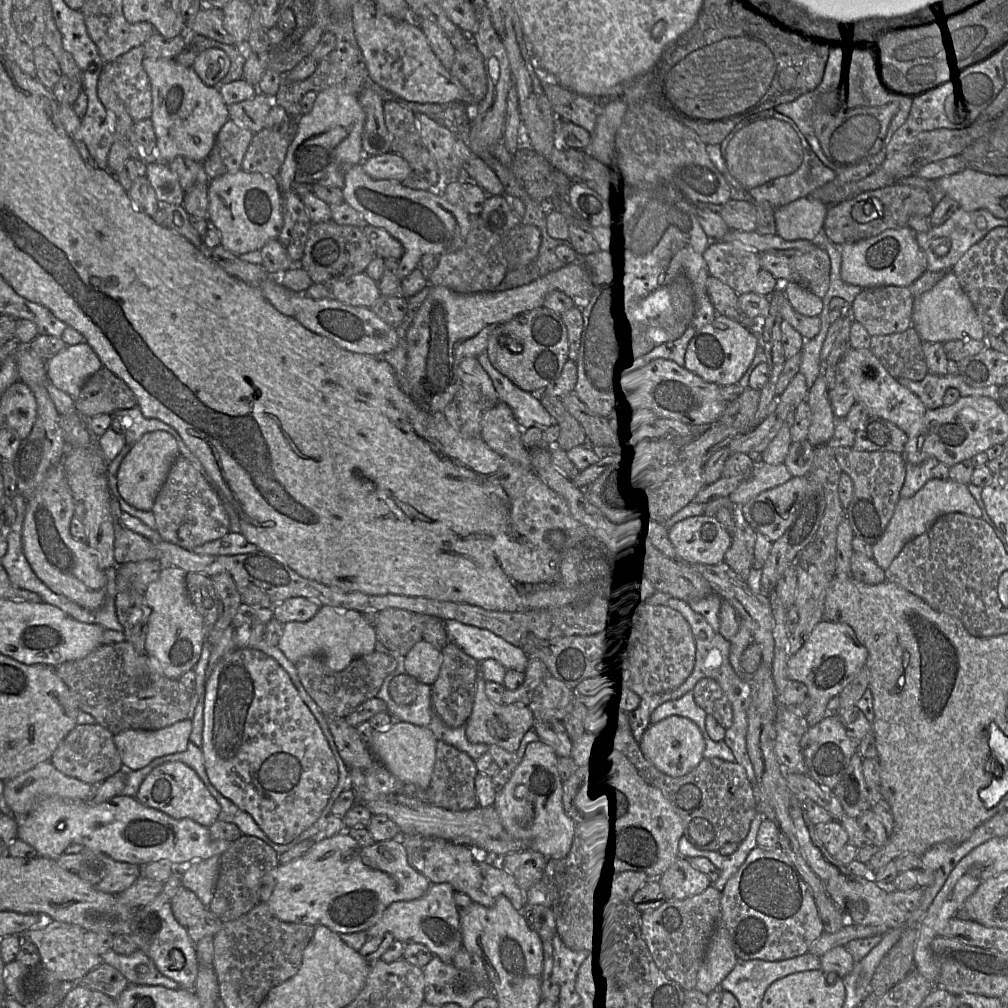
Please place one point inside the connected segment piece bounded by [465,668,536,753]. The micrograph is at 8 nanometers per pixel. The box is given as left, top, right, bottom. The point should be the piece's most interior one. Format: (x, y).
(504, 726)

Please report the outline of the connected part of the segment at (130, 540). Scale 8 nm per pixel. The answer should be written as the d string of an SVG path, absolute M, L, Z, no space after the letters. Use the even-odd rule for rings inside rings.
M113 496L110 500L115 543L114 555L116 564L126 564L143 560L157 560L158 549L146 537L129 530L121 519L122 510L119 502Z

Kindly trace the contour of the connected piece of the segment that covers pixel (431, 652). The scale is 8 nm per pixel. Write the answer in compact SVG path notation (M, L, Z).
M417 642L404 656L406 673L419 682L432 685L438 678L442 665L442 654L429 642Z

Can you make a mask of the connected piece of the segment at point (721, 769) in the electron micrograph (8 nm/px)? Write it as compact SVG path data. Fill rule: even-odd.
M613 722L610 732L604 737L606 754L611 754L636 769L638 774L651 786L659 789L681 817L684 835L697 849L718 851L727 843L740 844L748 835L752 820L758 814L753 784L749 781L744 767L737 762L727 762L720 758L704 758L690 773L681 777L669 777L659 772L643 755L639 741L630 730Z

